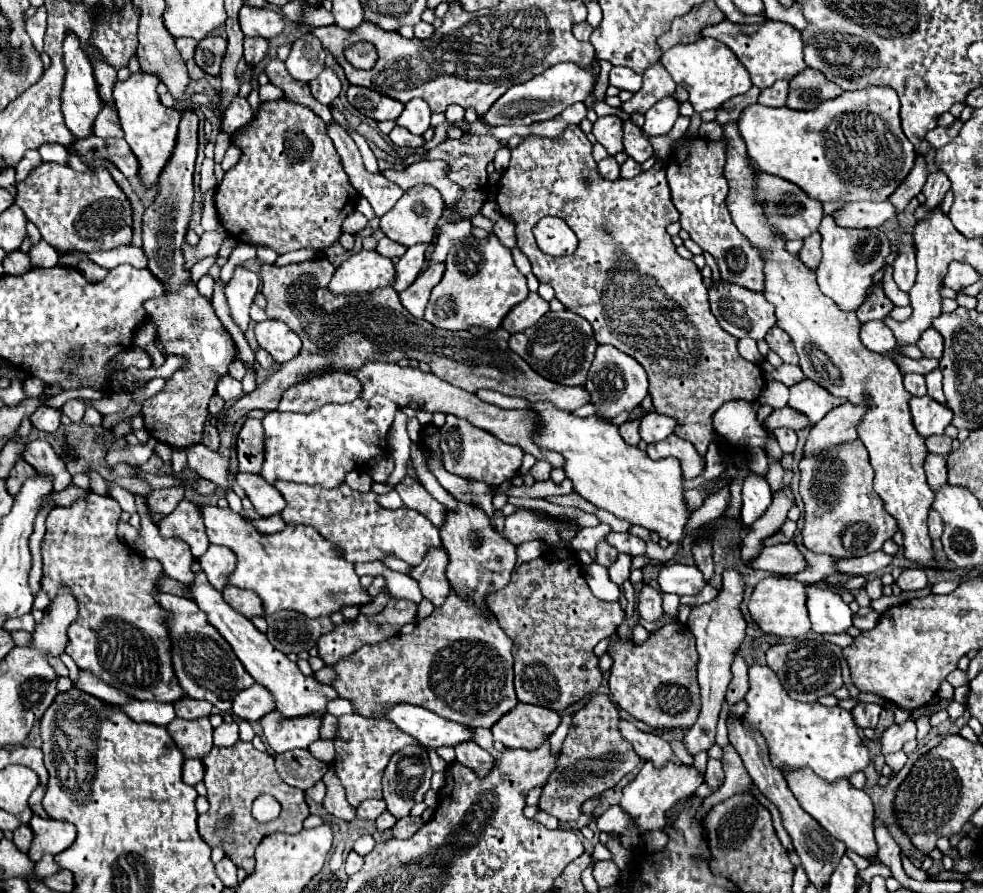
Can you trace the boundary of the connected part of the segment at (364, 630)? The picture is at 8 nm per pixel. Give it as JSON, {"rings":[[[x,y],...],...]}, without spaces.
{"rings":[[[390,599],[390,603],[386,605],[386,609],[382,613],[378,613],[374,617],[358,615],[358,619],[354,623],[346,621],[344,625],[338,625],[332,633],[324,635],[324,639],[320,639],[320,643],[318,643],[318,657],[324,661],[324,665],[332,667],[338,661],[346,659],[352,651],[358,651],[366,643],[380,643],[384,639],[394,637],[404,623],[410,623],[414,619],[416,619],[416,605],[412,605],[408,601],[394,601],[394,599]]]}

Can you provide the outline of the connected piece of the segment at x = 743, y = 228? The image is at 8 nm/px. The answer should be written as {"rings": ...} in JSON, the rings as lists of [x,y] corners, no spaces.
{"rings":[[[724,123],[726,141],[726,165],[724,177],[728,179],[730,193],[726,197],[728,211],[738,231],[756,247],[764,259],[766,289],[764,297],[776,307],[778,327],[790,335],[800,355],[802,373],[828,389],[834,397],[846,397],[850,403],[864,403],[866,395],[872,399],[872,407],[858,425],[858,437],[870,453],[870,463],[876,471],[874,491],[884,501],[884,509],[896,519],[898,529],[904,535],[904,557],[924,569],[942,571],[944,567],[934,559],[932,539],[928,535],[928,511],[934,501],[934,493],[928,487],[924,475],[924,459],[928,449],[924,437],[912,425],[908,411],[908,399],[912,397],[902,385],[902,373],[888,355],[868,351],[860,341],[860,321],[856,313],[846,313],[828,299],[816,283],[816,275],[808,269],[798,255],[786,251],[786,239],[766,219],[764,205],[756,199],[754,165],[746,155],[746,143],[740,135],[738,123]]]}

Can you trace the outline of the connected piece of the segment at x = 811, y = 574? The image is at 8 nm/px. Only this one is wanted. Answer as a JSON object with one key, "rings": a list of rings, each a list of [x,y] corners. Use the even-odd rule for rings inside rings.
{"rings":[[[796,543],[798,549],[804,551],[804,559],[808,561],[808,567],[802,569],[800,573],[796,575],[787,575],[787,579],[796,579],[796,581],[802,581],[802,583],[818,583],[830,575],[838,575],[834,571],[834,563],[832,563],[832,557],[828,555],[816,555],[812,551],[808,551],[802,543]]]}

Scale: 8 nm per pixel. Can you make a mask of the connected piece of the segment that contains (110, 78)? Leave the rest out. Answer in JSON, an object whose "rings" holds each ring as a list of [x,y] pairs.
{"rings":[[[92,63],[92,67],[94,67],[94,75],[96,75],[96,83],[98,83],[98,91],[100,91],[102,101],[114,105],[112,89],[114,89],[118,71],[114,67],[108,67],[106,63]]]}

